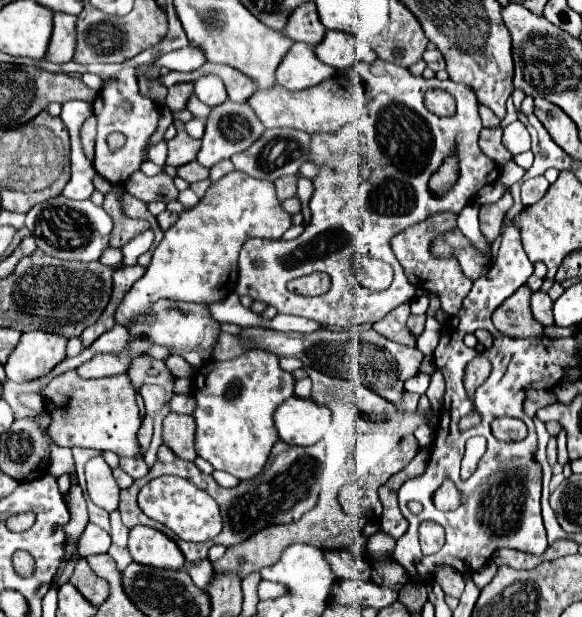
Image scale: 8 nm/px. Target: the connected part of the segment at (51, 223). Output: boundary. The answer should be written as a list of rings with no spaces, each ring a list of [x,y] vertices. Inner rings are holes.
[[[65,196],[51,198],[33,206],[27,212],[25,228],[37,242],[37,248],[43,254],[49,254],[59,260],[77,260],[77,262],[95,262],[109,246],[109,234],[113,228],[111,216],[103,206],[95,206],[91,200],[69,200]]]

